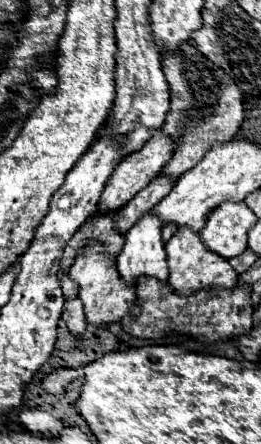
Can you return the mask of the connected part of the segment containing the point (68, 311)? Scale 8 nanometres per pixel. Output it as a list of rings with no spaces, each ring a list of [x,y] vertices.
[[[66,298],[66,300],[64,300],[62,320],[66,322],[66,326],[70,328],[72,334],[80,336],[80,334],[84,332],[84,328],[86,328],[86,320],[84,320],[82,302],[78,302],[78,298]]]

